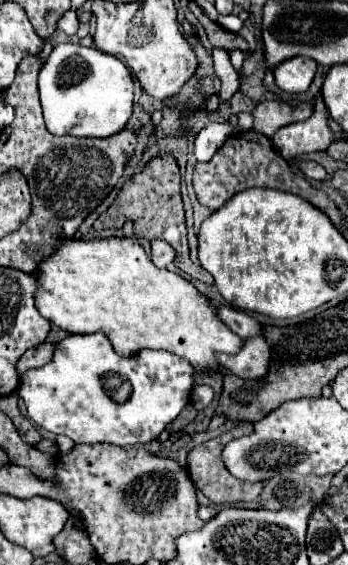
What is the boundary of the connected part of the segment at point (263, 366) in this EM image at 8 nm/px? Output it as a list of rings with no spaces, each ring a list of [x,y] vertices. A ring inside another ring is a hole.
[[[253,336],[243,340],[243,346],[237,354],[215,354],[215,362],[235,376],[261,378],[267,372],[269,346],[263,336]]]

